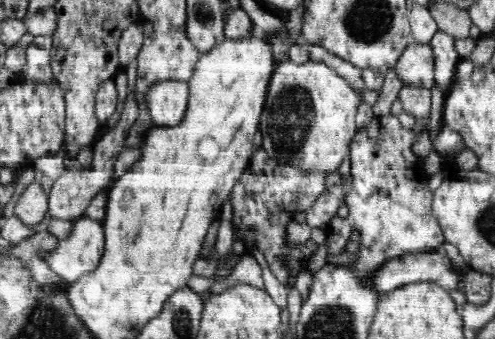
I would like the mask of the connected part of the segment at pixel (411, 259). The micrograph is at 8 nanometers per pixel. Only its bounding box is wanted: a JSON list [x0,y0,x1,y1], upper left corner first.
[372,251,458,295]

